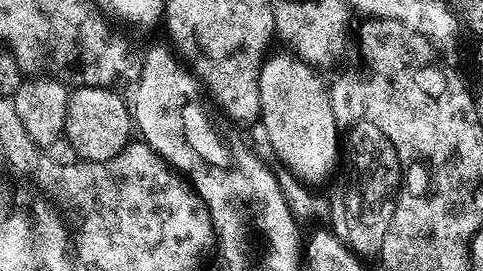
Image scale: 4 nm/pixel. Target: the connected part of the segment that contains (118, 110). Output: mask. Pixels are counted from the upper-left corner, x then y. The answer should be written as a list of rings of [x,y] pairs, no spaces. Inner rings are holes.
[[[96,86],[76,87],[69,95],[69,107],[65,117],[64,137],[75,144],[78,159],[86,162],[102,162],[111,160],[131,141],[131,110],[116,94],[116,89]]]

